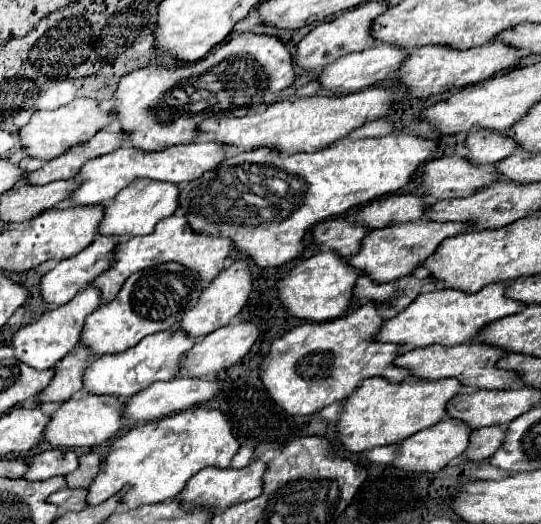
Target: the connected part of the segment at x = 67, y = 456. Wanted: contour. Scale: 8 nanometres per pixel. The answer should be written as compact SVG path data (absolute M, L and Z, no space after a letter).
M55 448L49 452L41 452L29 458L29 470L23 478L27 480L47 480L53 476L67 476L75 468L79 468L79 456L73 450Z

